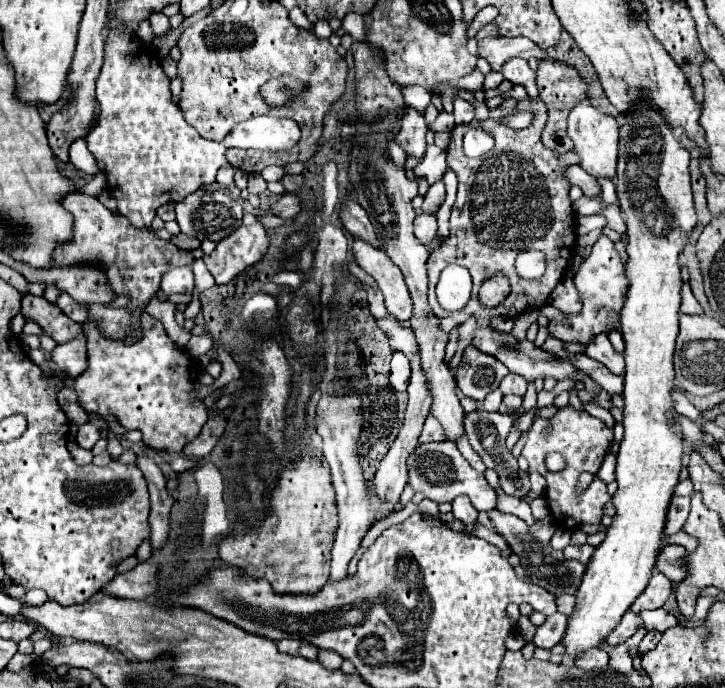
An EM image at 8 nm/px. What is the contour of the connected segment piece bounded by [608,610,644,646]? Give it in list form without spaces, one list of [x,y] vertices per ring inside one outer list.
[[[628,610],[628,612],[622,616],[620,624],[610,632],[610,636],[608,636],[608,644],[610,644],[610,646],[622,644],[622,642],[628,640],[632,634],[636,634],[636,630],[638,630],[640,626],[644,626],[644,620],[642,620],[636,612]]]

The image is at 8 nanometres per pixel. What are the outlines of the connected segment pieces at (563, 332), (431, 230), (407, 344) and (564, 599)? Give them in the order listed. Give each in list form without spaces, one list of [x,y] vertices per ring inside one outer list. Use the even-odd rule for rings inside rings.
[[[600,236],[600,240],[592,248],[592,254],[576,270],[574,286],[580,294],[582,310],[578,314],[566,314],[566,322],[550,322],[548,324],[550,336],[558,338],[562,342],[588,344],[594,336],[598,336],[602,332],[618,330],[620,310],[624,306],[624,298],[628,292],[628,278],[626,278],[626,270],[620,260],[620,254],[614,248],[612,240],[608,240],[606,236]]]
[[[420,214],[414,220],[414,234],[416,238],[428,246],[430,240],[434,240],[436,236],[436,218],[430,214]]]
[[[386,316],[384,318],[378,318],[376,320],[376,326],[382,328],[384,334],[388,334],[390,338],[390,346],[392,350],[400,350],[404,352],[408,358],[412,358],[416,352],[418,352],[418,344],[414,340],[414,332],[402,324],[388,324],[386,328]],[[388,330],[388,332],[386,332]]]
[[[558,596],[556,602],[558,602],[558,610],[562,614],[566,614],[566,616],[570,616],[572,610],[574,610],[574,606],[576,606],[576,598],[574,596]]]

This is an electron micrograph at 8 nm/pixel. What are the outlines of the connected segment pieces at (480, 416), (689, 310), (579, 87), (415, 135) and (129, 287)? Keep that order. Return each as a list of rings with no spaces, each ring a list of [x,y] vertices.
[[[476,410],[476,412],[470,412],[464,420],[466,424],[466,432],[468,432],[468,438],[470,438],[470,444],[474,448],[474,452],[482,458],[482,462],[492,468],[498,478],[500,478],[500,486],[506,494],[510,496],[518,496],[518,498],[526,498],[528,492],[530,492],[530,478],[528,478],[528,472],[520,472],[518,468],[518,462],[516,458],[510,454],[510,450],[506,448],[506,436],[512,428],[512,418],[510,416],[504,416],[500,412],[486,412],[486,410]]]
[[[688,282],[682,284],[682,308],[680,308],[680,312],[684,312],[684,314],[698,314],[698,316],[704,314],[702,306],[700,306],[698,300],[694,298],[694,294],[692,294]]]
[[[542,60],[538,64],[536,74],[538,74],[536,84],[538,84],[538,90],[540,90],[540,98],[548,106],[548,124],[542,132],[542,142],[544,142],[546,148],[552,148],[556,152],[572,152],[574,144],[566,134],[566,118],[576,104],[588,100],[588,84],[578,74],[578,70],[574,66],[568,66],[568,64],[562,64],[562,62],[552,62],[552,60]]]
[[[404,106],[402,114],[402,130],[396,136],[396,142],[404,148],[404,152],[422,158],[426,152],[426,120],[412,106]]]
[[[72,192],[62,200],[62,206],[74,214],[74,240],[56,248],[56,266],[74,264],[78,260],[98,260],[106,268],[110,286],[114,288],[116,296],[132,296],[130,308],[148,304],[150,298],[156,296],[156,292],[160,290],[162,274],[168,272],[168,268],[186,266],[194,260],[190,252],[180,250],[172,242],[164,242],[152,230],[134,228],[126,216],[110,212],[94,196]]]

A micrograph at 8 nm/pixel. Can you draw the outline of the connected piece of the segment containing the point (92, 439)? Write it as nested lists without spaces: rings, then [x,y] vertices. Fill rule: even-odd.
[[[86,422],[80,426],[78,434],[76,434],[76,442],[80,444],[80,448],[84,450],[92,450],[92,446],[100,440],[100,432],[92,422]]]

